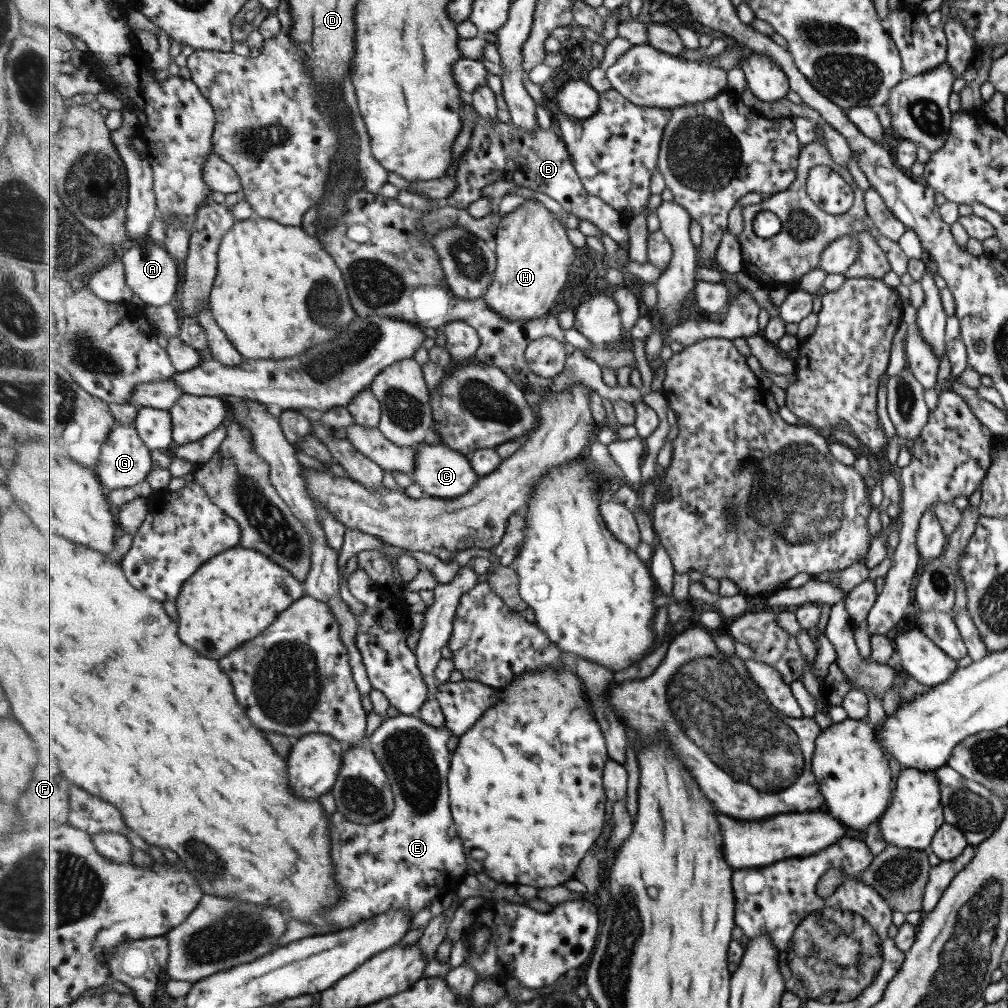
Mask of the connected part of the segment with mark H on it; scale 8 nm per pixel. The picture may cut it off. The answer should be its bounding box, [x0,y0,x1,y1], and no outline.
[485,198,577,320]

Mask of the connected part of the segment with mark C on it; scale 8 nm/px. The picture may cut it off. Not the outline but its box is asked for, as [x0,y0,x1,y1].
[410,444,479,499]

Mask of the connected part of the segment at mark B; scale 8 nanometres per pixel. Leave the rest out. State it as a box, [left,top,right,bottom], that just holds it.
[446,113,630,248]

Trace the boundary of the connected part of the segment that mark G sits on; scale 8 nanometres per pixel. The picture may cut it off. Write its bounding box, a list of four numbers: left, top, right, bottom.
[94,422,154,490]

